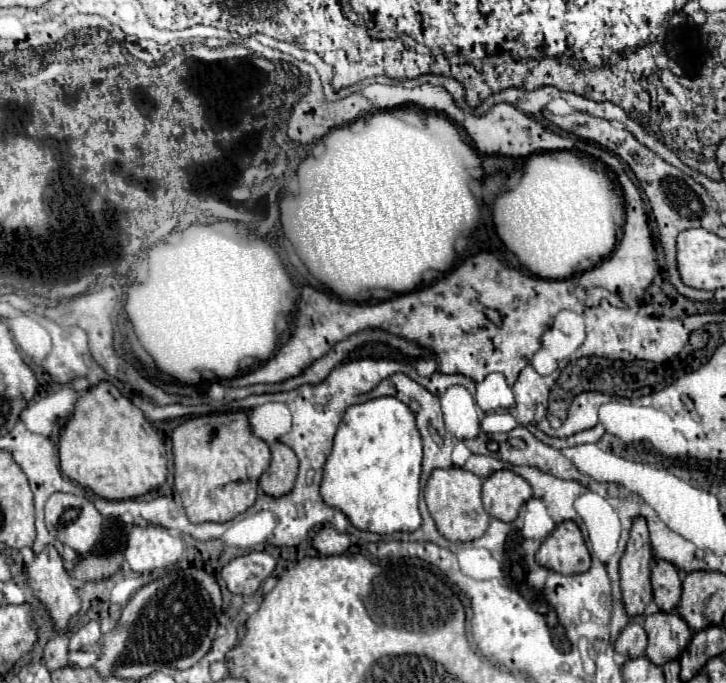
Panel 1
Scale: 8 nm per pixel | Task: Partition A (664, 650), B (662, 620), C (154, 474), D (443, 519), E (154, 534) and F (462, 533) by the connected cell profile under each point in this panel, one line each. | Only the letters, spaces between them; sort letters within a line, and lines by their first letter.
A B
C
D F
E

